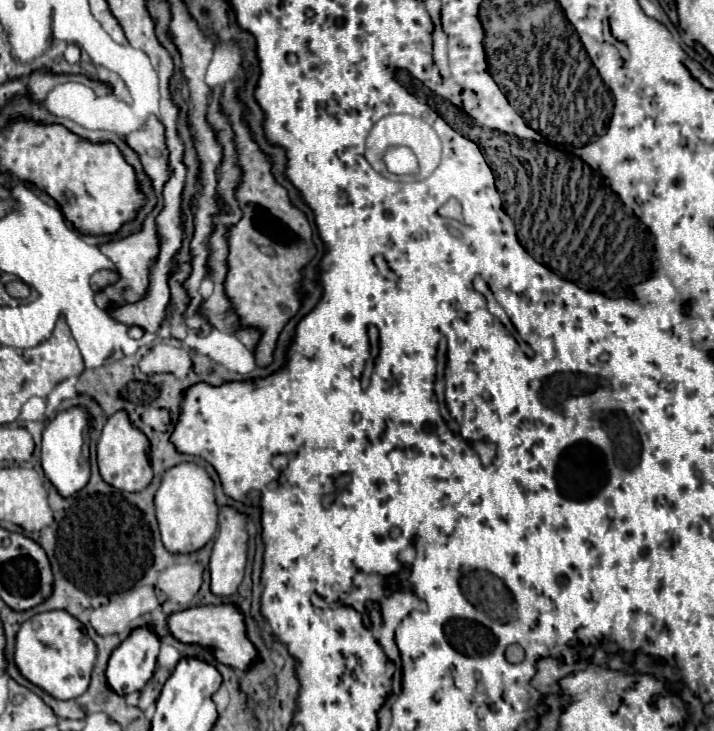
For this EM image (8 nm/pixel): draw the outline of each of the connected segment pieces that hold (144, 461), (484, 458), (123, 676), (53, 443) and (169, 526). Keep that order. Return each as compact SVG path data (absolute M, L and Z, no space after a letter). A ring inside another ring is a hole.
M116 412L110 416L104 424L102 436L96 446L96 456L98 456L98 470L100 476L106 484L112 484L114 488L120 488L122 492L140 492L152 482L152 468L148 460L148 438L136 430L126 412Z
M474 442L472 443L477 454L480 456L480 460L484 465L489 465L494 460L494 454L496 456L496 445L490 442Z
M136 628L128 640L124 640L110 656L106 668L108 686L118 694L126 696L140 692L152 678L156 668L160 642L148 628Z
M72 408L66 412L56 414L54 420L48 422L48 426L44 428L42 434L42 454L40 454L40 462L42 462L42 470L46 474L46 478L56 486L58 494L68 498L74 496L80 488L84 488L88 484L90 478L90 450L88 450L88 436L90 424L86 418L86 412L80 408Z
M194 462L178 464L164 474L154 504L162 542L170 554L196 552L216 534L218 506L214 502L214 484L208 478L208 472Z

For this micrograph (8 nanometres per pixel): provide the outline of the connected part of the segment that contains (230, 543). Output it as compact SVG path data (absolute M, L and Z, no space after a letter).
M220 508L220 530L210 556L210 592L214 596L234 594L244 578L248 542L244 526L246 516L234 508Z

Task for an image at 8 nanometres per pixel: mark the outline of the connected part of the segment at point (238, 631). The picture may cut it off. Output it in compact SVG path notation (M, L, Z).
M194 606L182 612L174 612L168 616L168 630L170 634L182 642L182 644L198 644L204 646L212 652L212 656L236 670L246 670L250 662L256 658L256 648L252 642L246 638L246 628L244 628L244 618L236 610L236 606Z

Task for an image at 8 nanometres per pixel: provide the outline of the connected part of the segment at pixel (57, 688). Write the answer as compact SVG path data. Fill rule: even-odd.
M64 610L36 614L30 620L26 620L16 634L14 646L16 668L28 682L40 686L56 700L72 700L86 692L94 660L96 660L94 642L84 632L84 626Z

